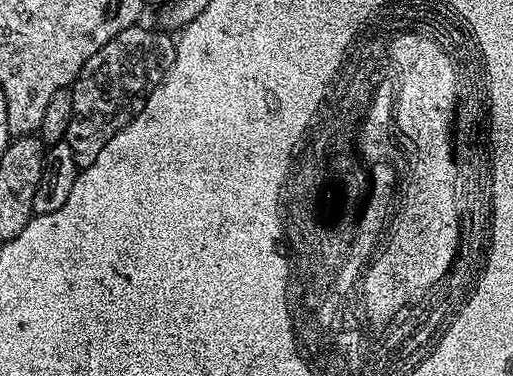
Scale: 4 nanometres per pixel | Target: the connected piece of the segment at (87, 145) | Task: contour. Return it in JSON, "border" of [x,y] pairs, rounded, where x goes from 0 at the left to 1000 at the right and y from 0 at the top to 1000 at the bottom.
{"border":[[[279,64],[255,66],[246,82],[222,93],[207,125],[183,136],[175,157],[160,178],[154,205],[140,218],[140,303],[136,306],[136,338],[129,348],[125,372],[136,380],[136,402],[144,402],[144,423],[156,449],[175,444],[183,423],[191,423],[191,402],[222,370],[222,359],[244,351],[253,327],[269,306],[269,295],[285,274],[285,263],[308,231],[308,221],[331,189],[343,144],[343,109],[326,85],[304,77],[279,77]]]}

